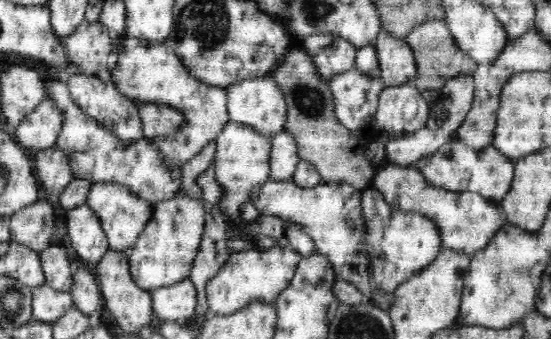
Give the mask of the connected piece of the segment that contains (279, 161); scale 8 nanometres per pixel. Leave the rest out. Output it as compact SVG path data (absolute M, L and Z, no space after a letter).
M287 130L270 137L271 160L270 178L274 181L285 181L294 175L297 163L300 161L295 137Z

